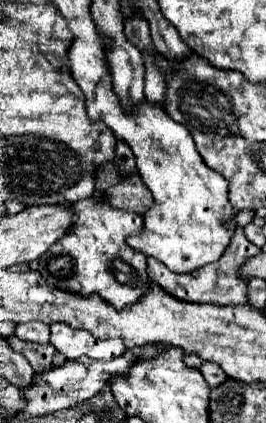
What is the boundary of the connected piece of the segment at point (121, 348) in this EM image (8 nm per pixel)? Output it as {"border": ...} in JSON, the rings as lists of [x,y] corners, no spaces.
{"border":[[[56,322],[50,326],[52,336],[50,344],[58,348],[68,360],[88,356],[94,360],[112,360],[126,352],[124,340],[96,340],[86,330],[74,330],[64,322]]]}

